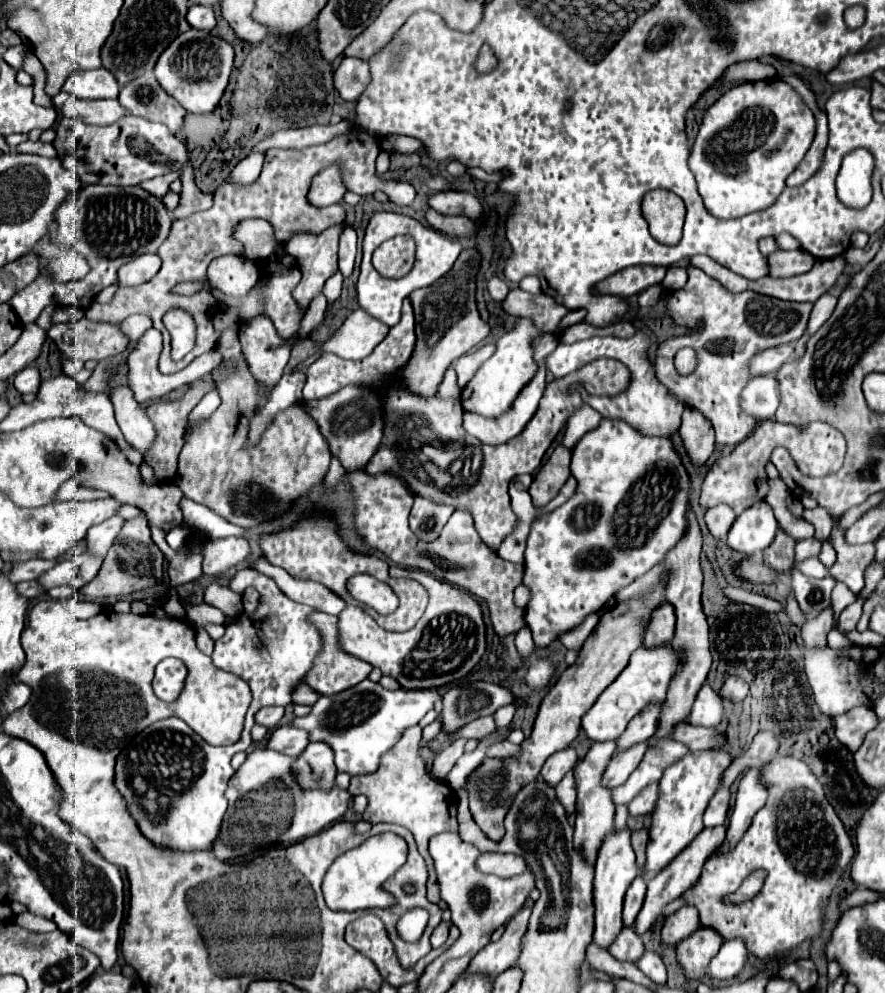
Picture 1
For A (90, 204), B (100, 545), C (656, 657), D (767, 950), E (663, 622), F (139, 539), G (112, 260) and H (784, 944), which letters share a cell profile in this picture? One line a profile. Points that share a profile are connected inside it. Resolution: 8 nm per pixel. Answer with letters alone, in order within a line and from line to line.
A G
B
C
D H
E
F

